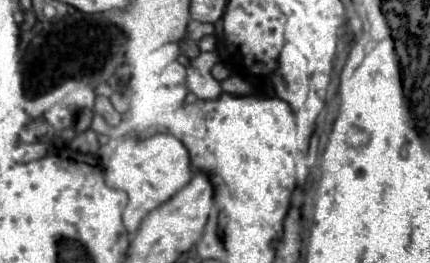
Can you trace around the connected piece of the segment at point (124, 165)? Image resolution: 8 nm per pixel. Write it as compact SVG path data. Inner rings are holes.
M153 134L149 138L125 138L113 150L107 168L105 182L111 188L125 190L129 204L123 212L123 224L129 234L135 234L141 220L157 206L177 194L193 176L187 148L171 134Z

